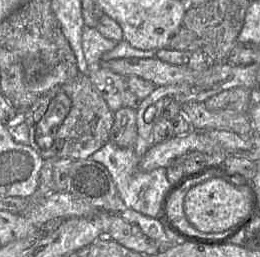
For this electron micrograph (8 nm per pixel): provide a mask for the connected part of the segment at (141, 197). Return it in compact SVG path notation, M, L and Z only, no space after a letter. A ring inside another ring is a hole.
M108 141L93 153L91 160L101 163L109 171L125 205L141 214L162 219L163 204L171 184L166 176L166 168L157 168L151 172L139 168L139 157L133 148L122 148Z

